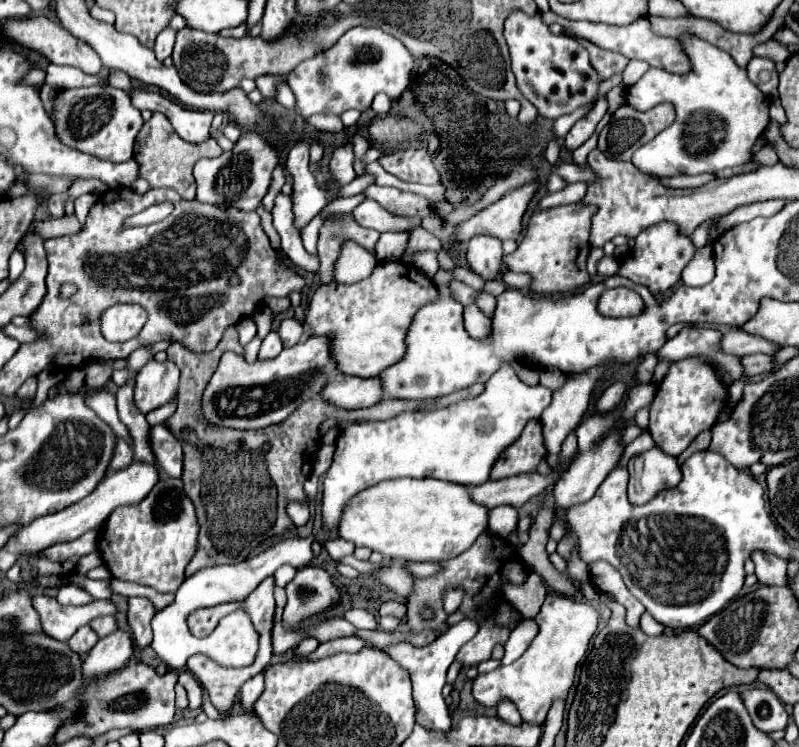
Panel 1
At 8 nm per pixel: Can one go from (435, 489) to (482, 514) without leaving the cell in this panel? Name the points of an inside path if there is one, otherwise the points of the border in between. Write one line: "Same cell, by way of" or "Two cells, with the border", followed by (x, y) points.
Same cell, by way of (460, 500)

